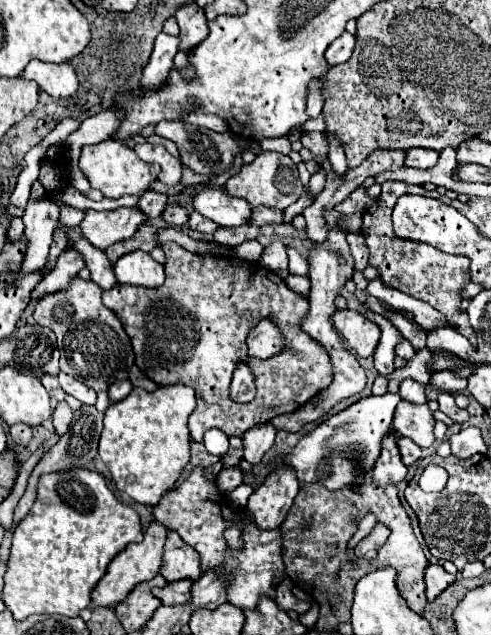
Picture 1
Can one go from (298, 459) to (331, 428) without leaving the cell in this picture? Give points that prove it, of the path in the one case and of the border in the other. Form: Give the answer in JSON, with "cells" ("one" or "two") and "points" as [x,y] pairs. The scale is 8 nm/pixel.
{"cells":"one","points":[[313,443]]}

